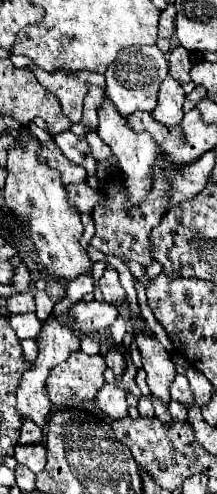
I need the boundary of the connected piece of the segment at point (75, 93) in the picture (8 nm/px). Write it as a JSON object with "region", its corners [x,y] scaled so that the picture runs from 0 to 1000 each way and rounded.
{"region":[[[147,136],[157,152],[175,156],[175,164],[240,188],[267,196],[295,233],[332,245],[359,249],[369,245],[369,229],[378,229],[378,204],[387,192],[406,188],[406,180],[424,172],[452,172],[479,180],[479,152],[452,148],[304,148],[304,144],[203,144],[184,136]]]}

